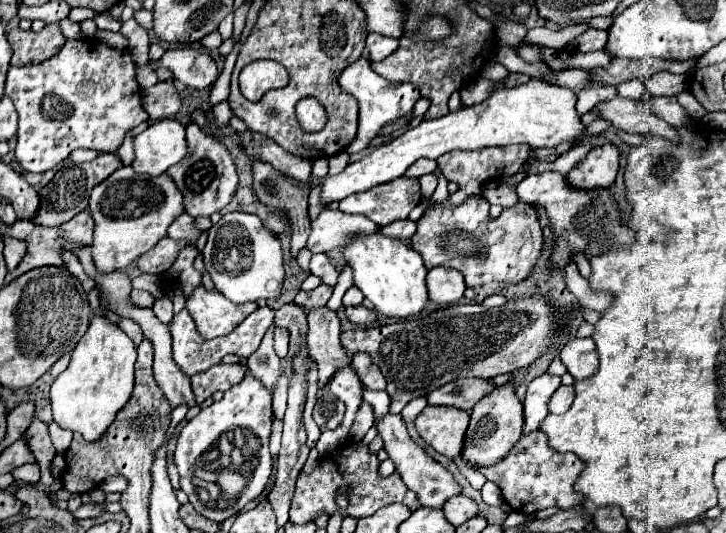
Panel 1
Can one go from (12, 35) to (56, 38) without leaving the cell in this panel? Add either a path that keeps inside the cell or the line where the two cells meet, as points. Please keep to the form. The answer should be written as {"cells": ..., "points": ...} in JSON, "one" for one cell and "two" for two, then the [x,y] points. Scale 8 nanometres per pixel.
{"cells":"one","points":[[38,37]]}

